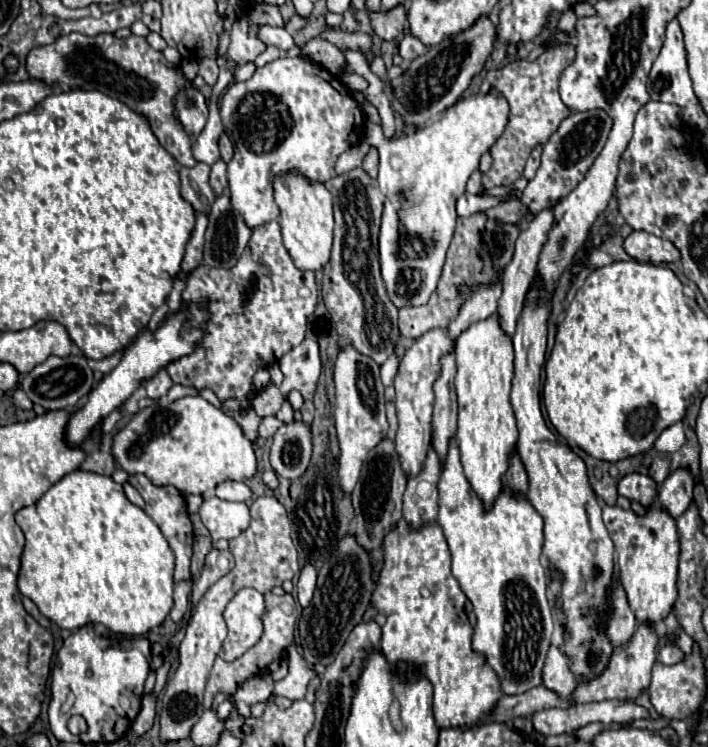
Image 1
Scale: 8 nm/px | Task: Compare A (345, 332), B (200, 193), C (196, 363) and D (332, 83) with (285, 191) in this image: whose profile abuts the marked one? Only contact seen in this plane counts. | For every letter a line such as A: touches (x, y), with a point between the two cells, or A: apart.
A: touches (333, 224)
B: apart
C: touches (289, 252)
D: touches (287, 172)

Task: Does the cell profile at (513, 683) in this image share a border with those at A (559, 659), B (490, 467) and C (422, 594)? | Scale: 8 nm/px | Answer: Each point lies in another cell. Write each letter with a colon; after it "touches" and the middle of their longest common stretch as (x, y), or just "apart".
A: touches (544, 661)
B: touches (469, 482)
C: touches (450, 560)

